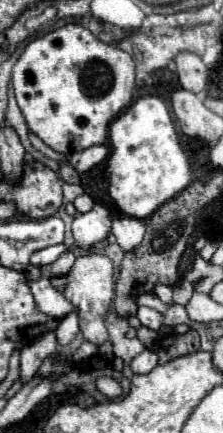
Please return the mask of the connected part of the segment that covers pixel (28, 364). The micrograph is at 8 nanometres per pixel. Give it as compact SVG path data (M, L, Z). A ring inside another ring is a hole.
M45 333L45 337L37 337L29 345L21 349L21 383L29 383L39 369L41 361L49 355L59 351L59 345L55 341L55 333Z

